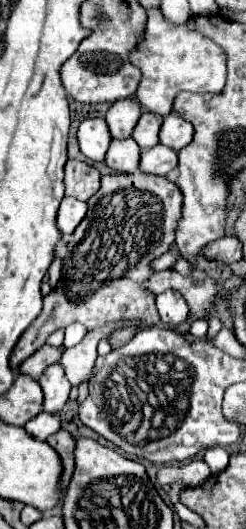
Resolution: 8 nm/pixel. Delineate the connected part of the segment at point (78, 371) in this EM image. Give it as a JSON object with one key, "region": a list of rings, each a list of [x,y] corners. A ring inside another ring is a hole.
{"region":[[[104,325],[102,329],[94,329],[94,331],[88,331],[88,335],[74,347],[70,349],[64,349],[64,355],[60,359],[62,365],[66,365],[66,377],[72,385],[78,385],[80,381],[88,381],[90,375],[92,375],[92,365],[98,357],[96,353],[96,345],[98,341],[110,337],[110,333],[114,331],[116,327],[114,325]]]}

